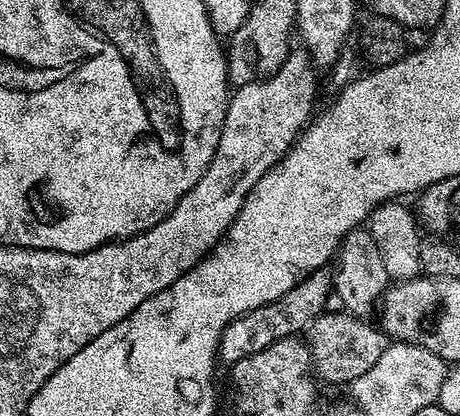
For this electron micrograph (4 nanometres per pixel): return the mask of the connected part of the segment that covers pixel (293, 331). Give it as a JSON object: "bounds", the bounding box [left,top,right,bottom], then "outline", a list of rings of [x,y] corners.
{"bounds":[218,270,332,366],"outline":[[[319,270],[303,276],[299,284],[292,286],[288,294],[280,294],[276,302],[268,302],[248,314],[237,316],[222,332],[218,343],[218,360],[226,363],[226,366],[232,366],[240,362],[240,358],[248,358],[248,354],[260,354],[260,350],[272,346],[272,342],[280,342],[280,338],[298,336],[309,328],[317,316],[322,315],[329,296],[332,296],[332,292],[325,271]]]}

